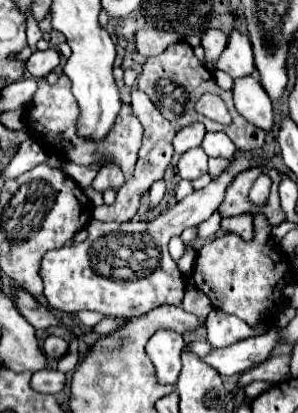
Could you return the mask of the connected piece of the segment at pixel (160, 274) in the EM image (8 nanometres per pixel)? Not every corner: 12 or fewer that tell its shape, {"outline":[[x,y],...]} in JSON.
{"outline":[[233,158],[153,222],[91,220],[85,242],[49,250],[47,304],[135,318],[181,306],[169,238],[219,208]]}

